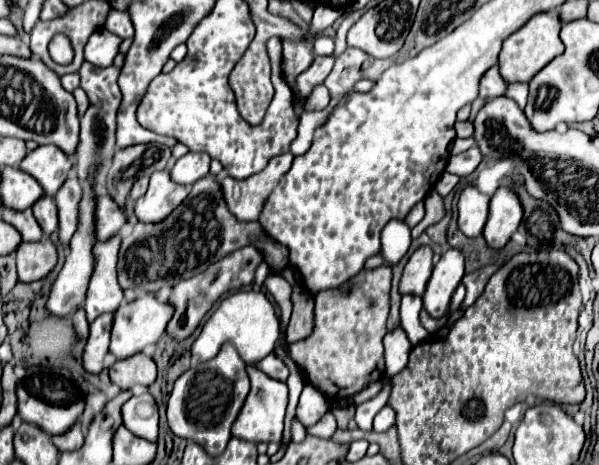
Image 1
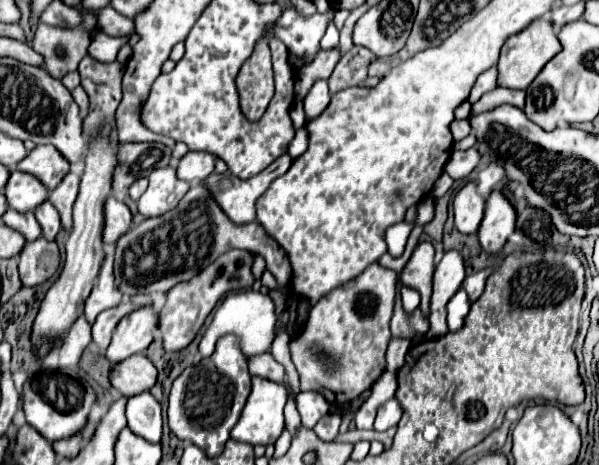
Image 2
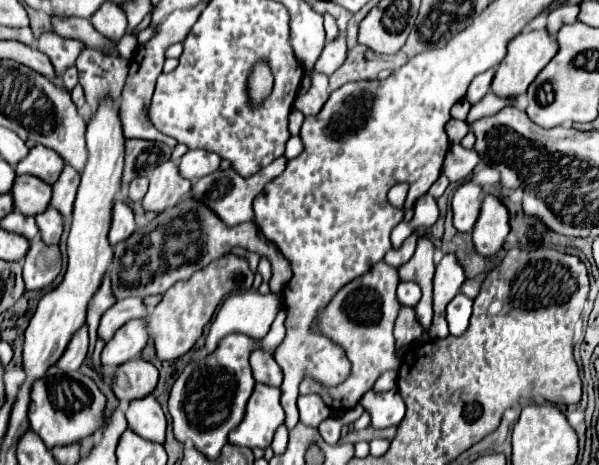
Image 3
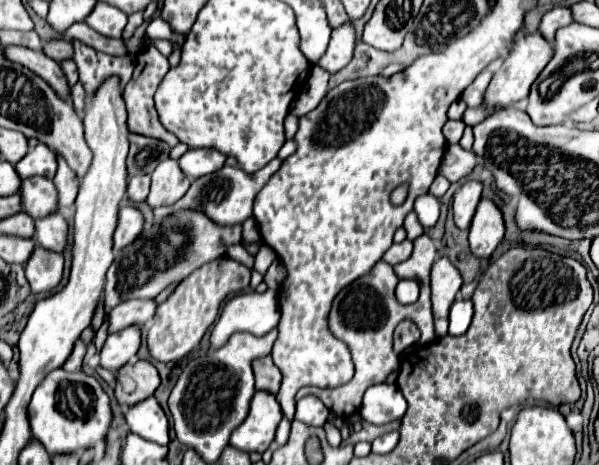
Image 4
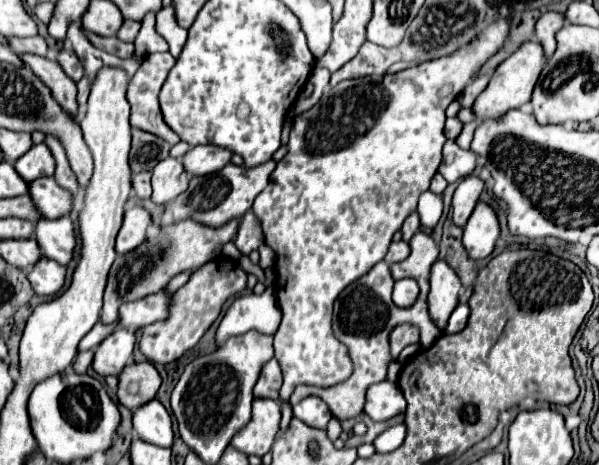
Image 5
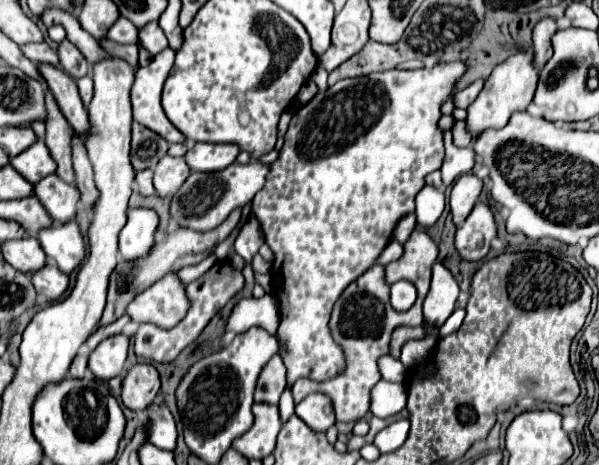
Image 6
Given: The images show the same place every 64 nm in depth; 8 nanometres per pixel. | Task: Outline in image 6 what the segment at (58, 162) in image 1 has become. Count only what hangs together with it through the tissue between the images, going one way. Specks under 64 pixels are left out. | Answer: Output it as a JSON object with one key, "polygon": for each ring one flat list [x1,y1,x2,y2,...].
{"polygon":[[42,140,34,142,28,150,18,154,10,162,30,184,36,184,38,180,46,178,48,174,56,172,56,162,52,160,46,144]]}

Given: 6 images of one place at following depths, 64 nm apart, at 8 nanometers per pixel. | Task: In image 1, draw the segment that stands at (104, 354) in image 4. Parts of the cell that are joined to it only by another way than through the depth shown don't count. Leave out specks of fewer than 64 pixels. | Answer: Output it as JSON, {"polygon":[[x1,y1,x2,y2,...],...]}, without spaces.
{"polygon":[[144,294,128,304,120,304,120,308,114,312,114,320,112,320,110,354,116,360,122,360,122,358,142,352,148,344,156,344,158,338,166,332,166,324,170,318,172,318,172,306,168,302,158,300,156,294]]}

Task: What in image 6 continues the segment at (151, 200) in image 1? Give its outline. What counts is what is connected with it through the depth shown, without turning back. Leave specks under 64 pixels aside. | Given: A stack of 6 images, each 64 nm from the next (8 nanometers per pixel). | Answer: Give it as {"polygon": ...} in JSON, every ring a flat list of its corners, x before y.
{"polygon":[[164,156,154,168,154,190,160,198,174,196,188,176,190,168,184,162,184,158]]}

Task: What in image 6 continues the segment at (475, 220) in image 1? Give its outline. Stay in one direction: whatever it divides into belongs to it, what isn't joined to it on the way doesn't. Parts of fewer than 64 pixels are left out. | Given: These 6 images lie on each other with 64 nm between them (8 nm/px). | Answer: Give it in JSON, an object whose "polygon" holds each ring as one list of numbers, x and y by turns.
{"polygon":[[464,174,454,182,454,188,450,194,450,206,452,206,452,216,456,226,460,226,472,212,480,196,480,190,482,190,482,180,476,178,474,174]]}

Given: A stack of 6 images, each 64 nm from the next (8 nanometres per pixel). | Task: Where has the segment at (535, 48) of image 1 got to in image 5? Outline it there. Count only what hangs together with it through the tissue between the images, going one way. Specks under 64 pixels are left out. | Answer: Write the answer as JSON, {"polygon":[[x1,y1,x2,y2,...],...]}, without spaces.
{"polygon":[[524,42,512,56,508,56,494,72,488,88,478,96,476,104,474,104,474,114,480,118,480,120,486,120,486,118,500,118,502,114,506,114,508,110,512,108,520,108,522,104,526,104,532,96,532,90,534,90,534,84,542,72,546,64,546,56,544,56,544,50,540,48,540,42]]}

